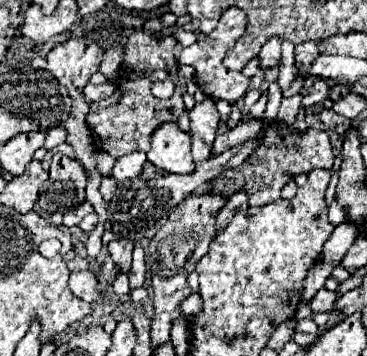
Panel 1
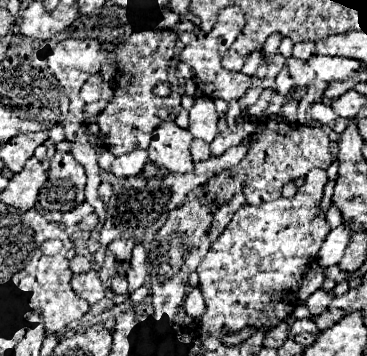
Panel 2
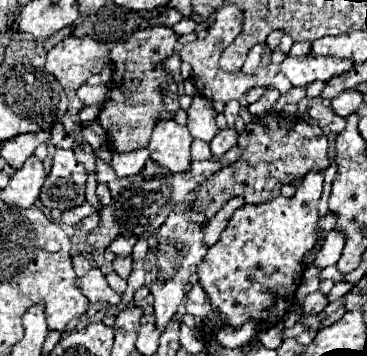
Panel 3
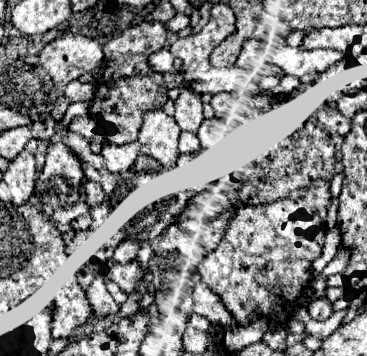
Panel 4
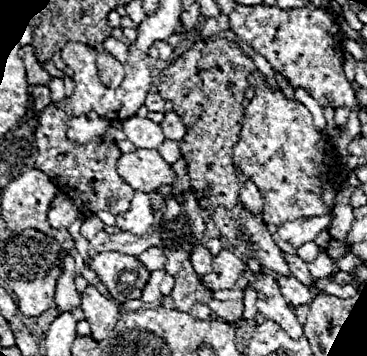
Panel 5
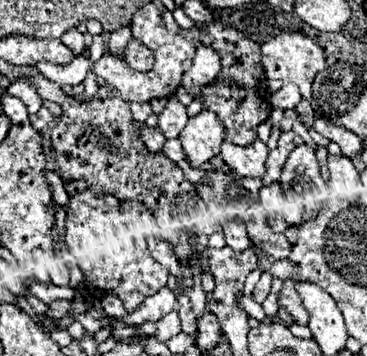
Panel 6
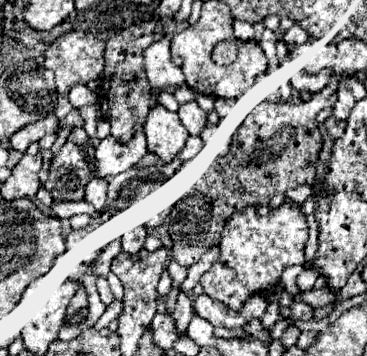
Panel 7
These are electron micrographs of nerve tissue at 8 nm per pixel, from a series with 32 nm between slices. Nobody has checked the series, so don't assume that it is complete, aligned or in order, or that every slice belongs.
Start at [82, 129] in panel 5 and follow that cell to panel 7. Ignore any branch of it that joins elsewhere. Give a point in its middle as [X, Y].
[160, 72]

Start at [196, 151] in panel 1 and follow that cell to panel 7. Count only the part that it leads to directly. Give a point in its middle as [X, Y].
[194, 146]

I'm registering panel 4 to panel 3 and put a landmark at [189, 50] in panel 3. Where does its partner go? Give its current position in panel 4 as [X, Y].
[181, 47]

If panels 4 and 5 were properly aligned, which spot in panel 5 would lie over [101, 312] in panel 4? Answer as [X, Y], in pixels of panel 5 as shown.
[239, 317]

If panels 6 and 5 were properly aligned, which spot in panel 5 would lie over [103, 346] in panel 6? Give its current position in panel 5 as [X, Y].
[363, 208]

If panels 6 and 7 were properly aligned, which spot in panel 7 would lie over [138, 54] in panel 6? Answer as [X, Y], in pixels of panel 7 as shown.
[226, 50]

